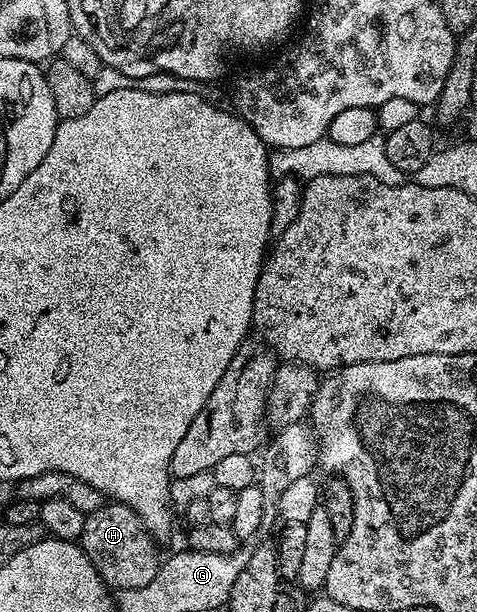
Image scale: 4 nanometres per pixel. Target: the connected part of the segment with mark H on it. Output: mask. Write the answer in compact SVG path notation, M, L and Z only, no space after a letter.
M109 501L98 508L98 512L87 514L78 544L86 552L90 564L94 564L104 585L113 591L142 588L142 584L150 584L162 561L161 555L156 555L156 539L150 537L139 516L120 502Z

